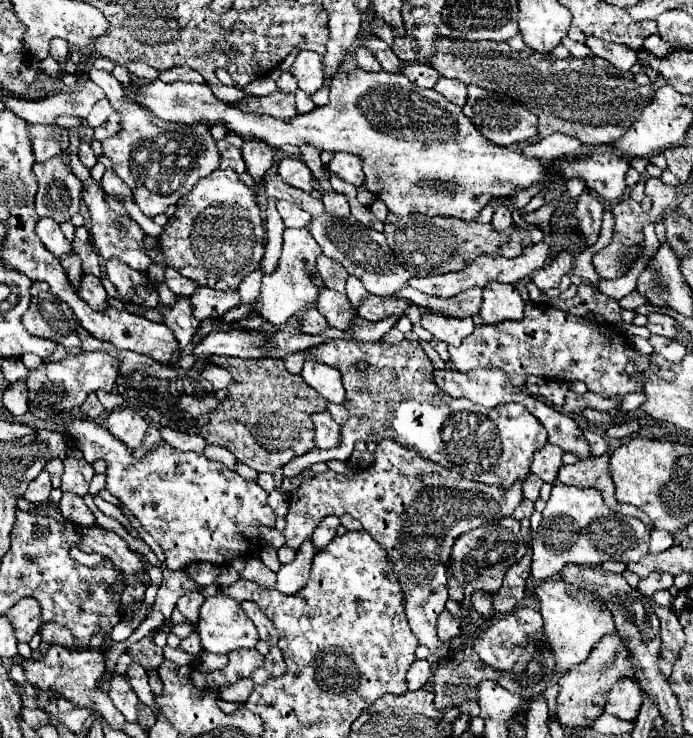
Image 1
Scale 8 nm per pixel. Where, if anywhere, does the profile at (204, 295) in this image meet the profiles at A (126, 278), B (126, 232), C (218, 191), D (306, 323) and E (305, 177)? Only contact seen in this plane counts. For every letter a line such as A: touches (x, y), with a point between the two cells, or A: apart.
A: apart
B: apart
C: touches (217, 289)
D: apart
E: apart

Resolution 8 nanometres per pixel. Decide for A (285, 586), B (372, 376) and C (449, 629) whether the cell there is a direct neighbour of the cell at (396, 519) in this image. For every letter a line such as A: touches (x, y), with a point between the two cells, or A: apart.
A: touches (301, 543)
B: touches (445, 467)
C: touches (436, 628)

